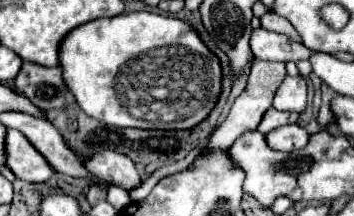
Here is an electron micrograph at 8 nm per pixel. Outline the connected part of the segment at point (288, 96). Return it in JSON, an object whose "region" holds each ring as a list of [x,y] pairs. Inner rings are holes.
{"region":[[[287,75],[287,79],[279,87],[279,91],[275,93],[273,107],[277,111],[303,113],[305,107],[307,107],[307,85],[305,85],[305,79]]]}

